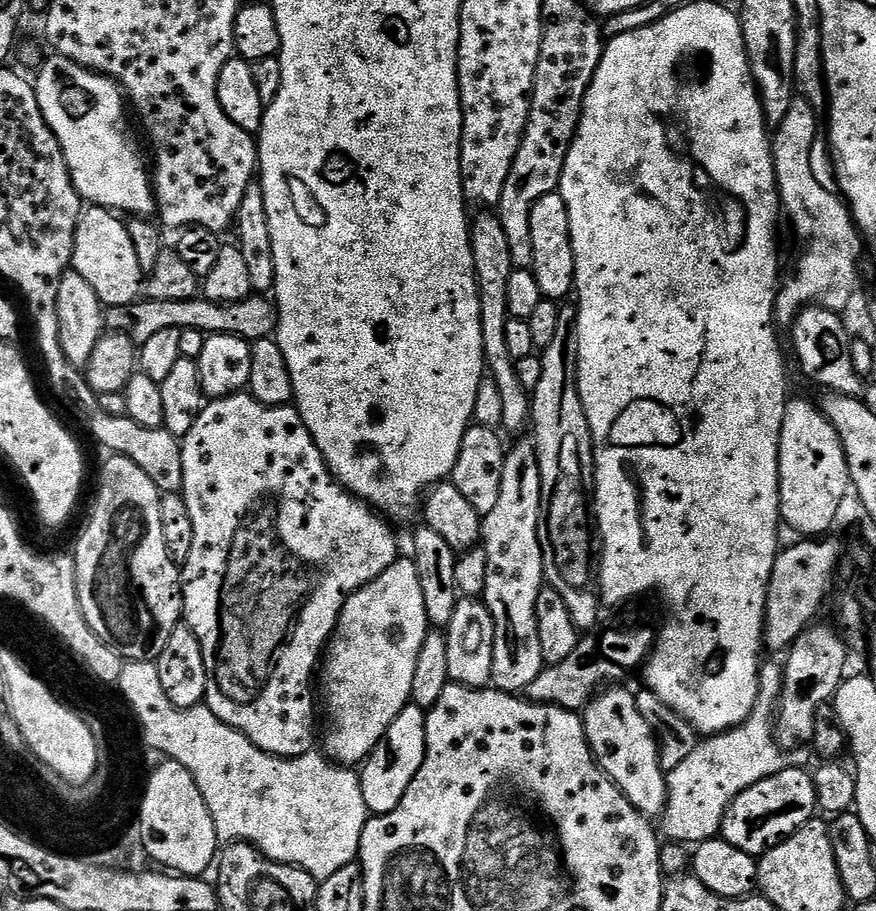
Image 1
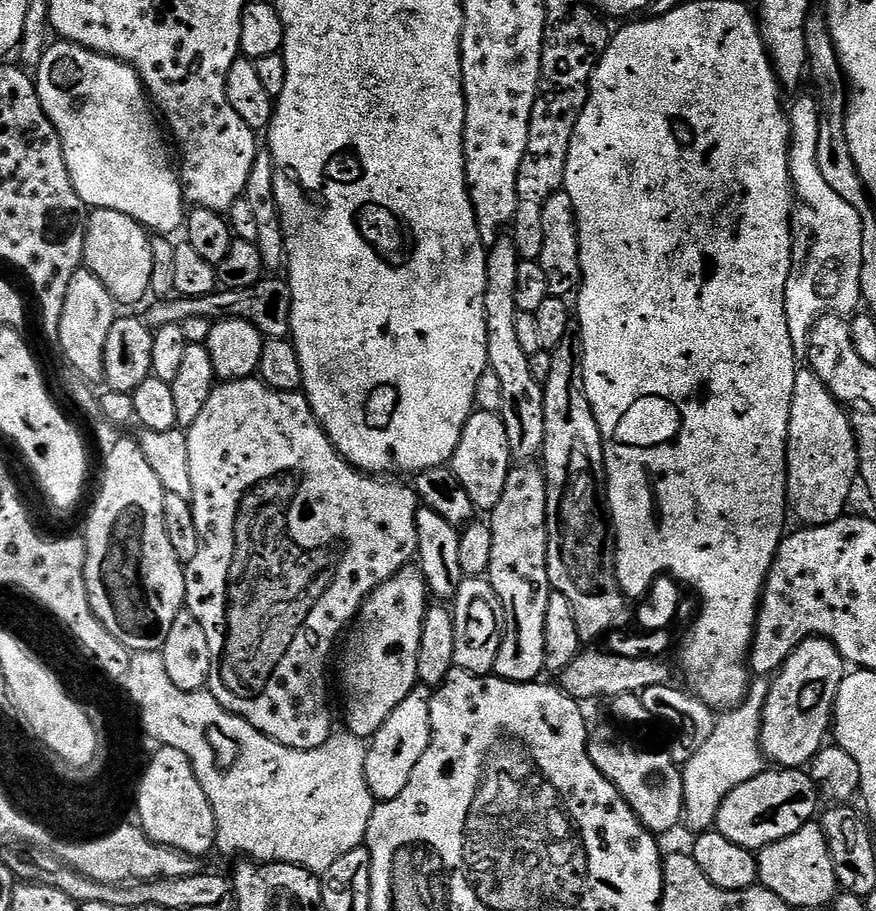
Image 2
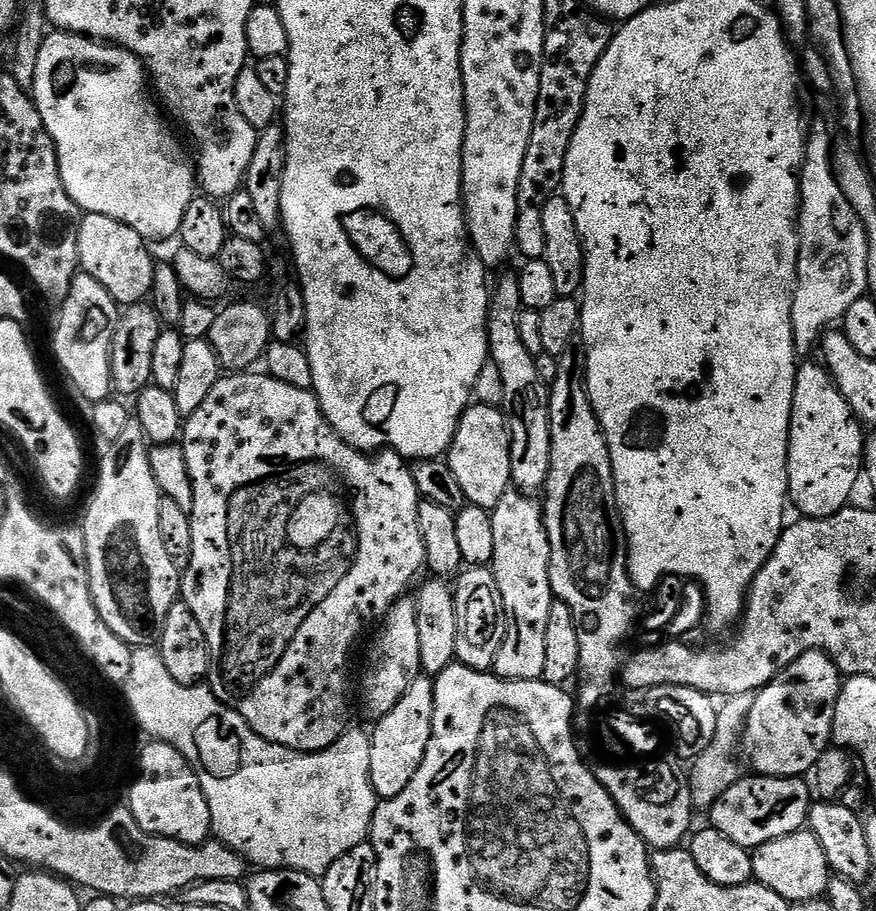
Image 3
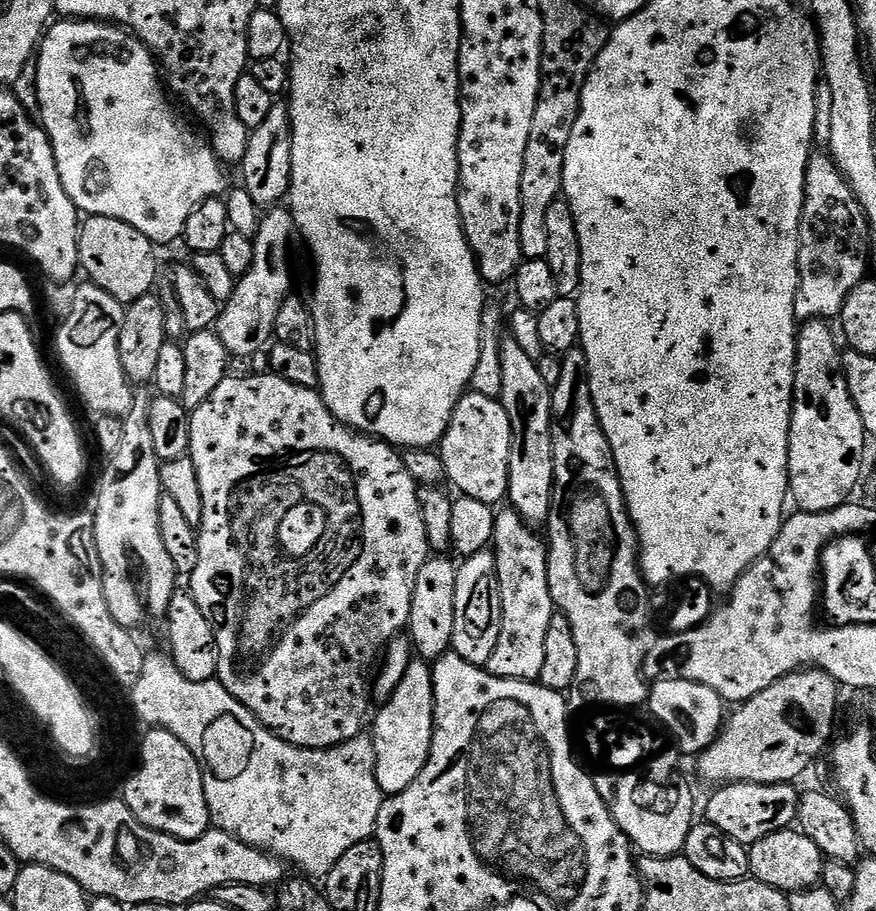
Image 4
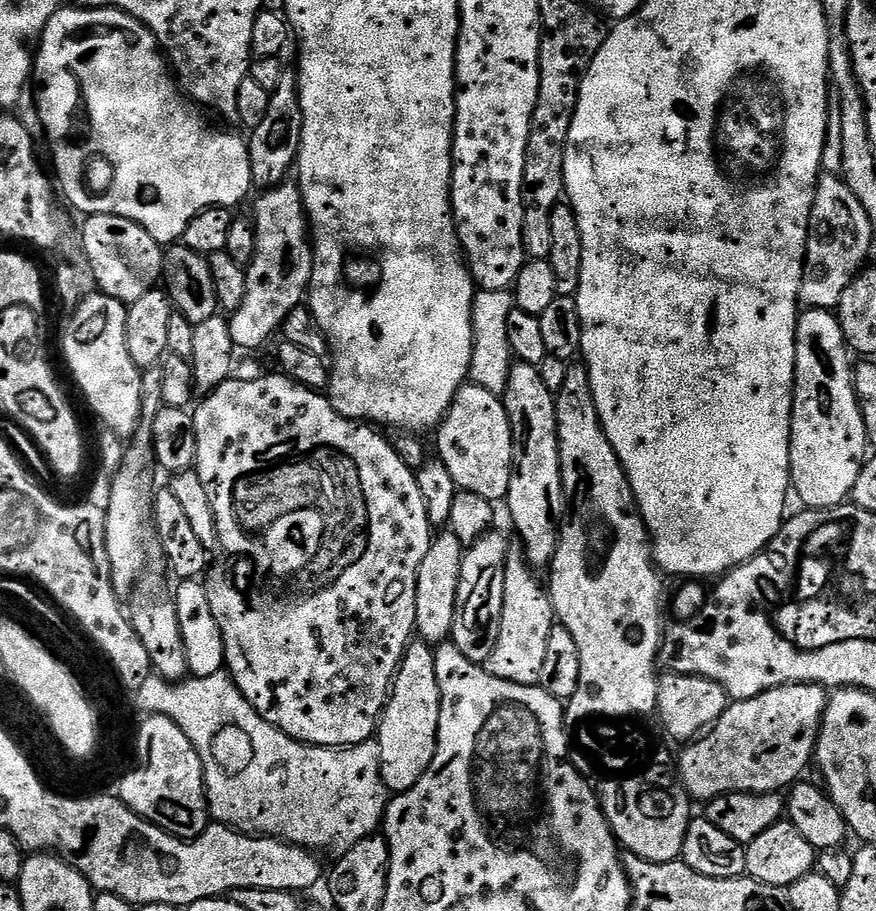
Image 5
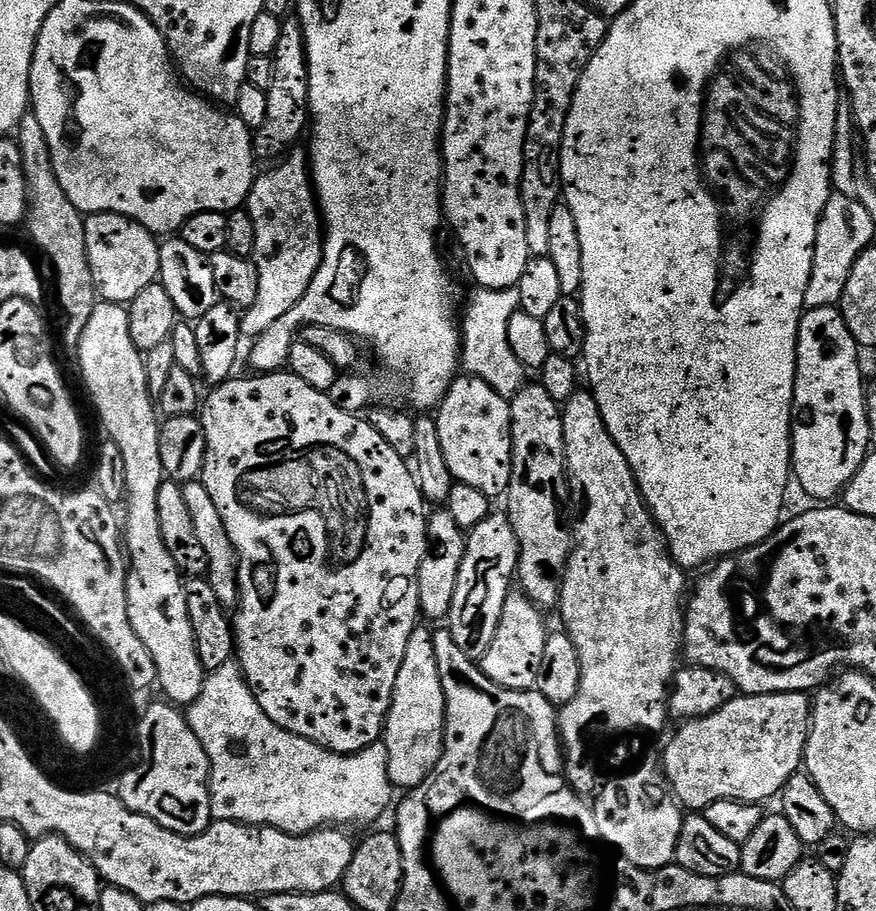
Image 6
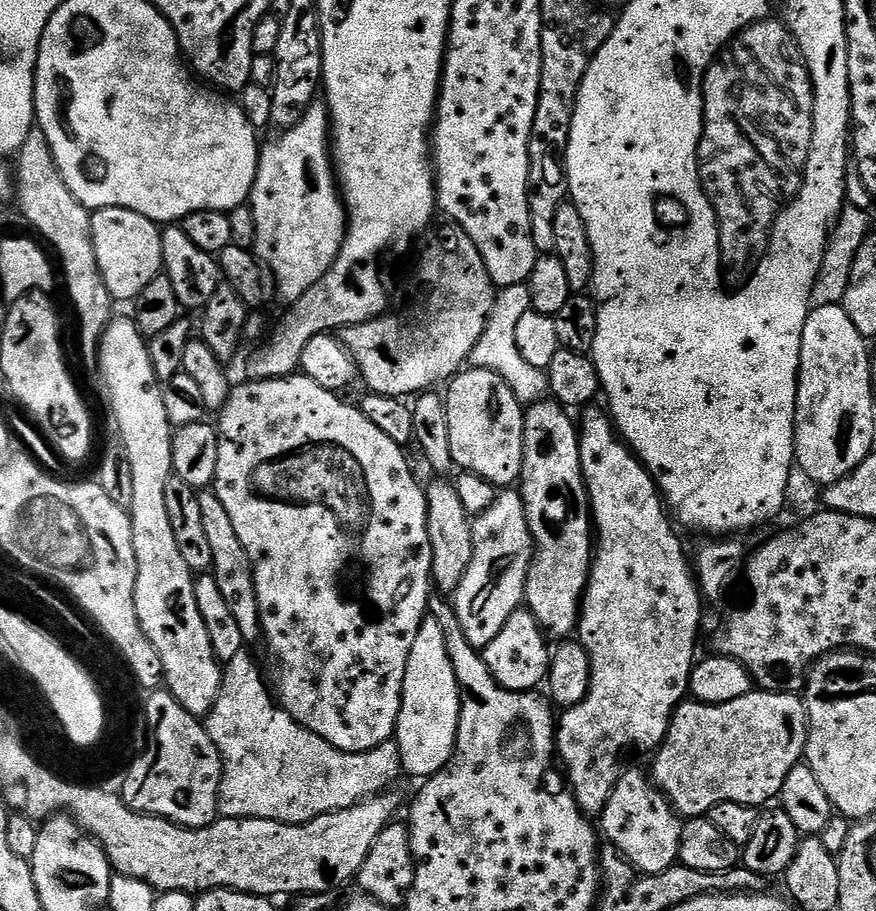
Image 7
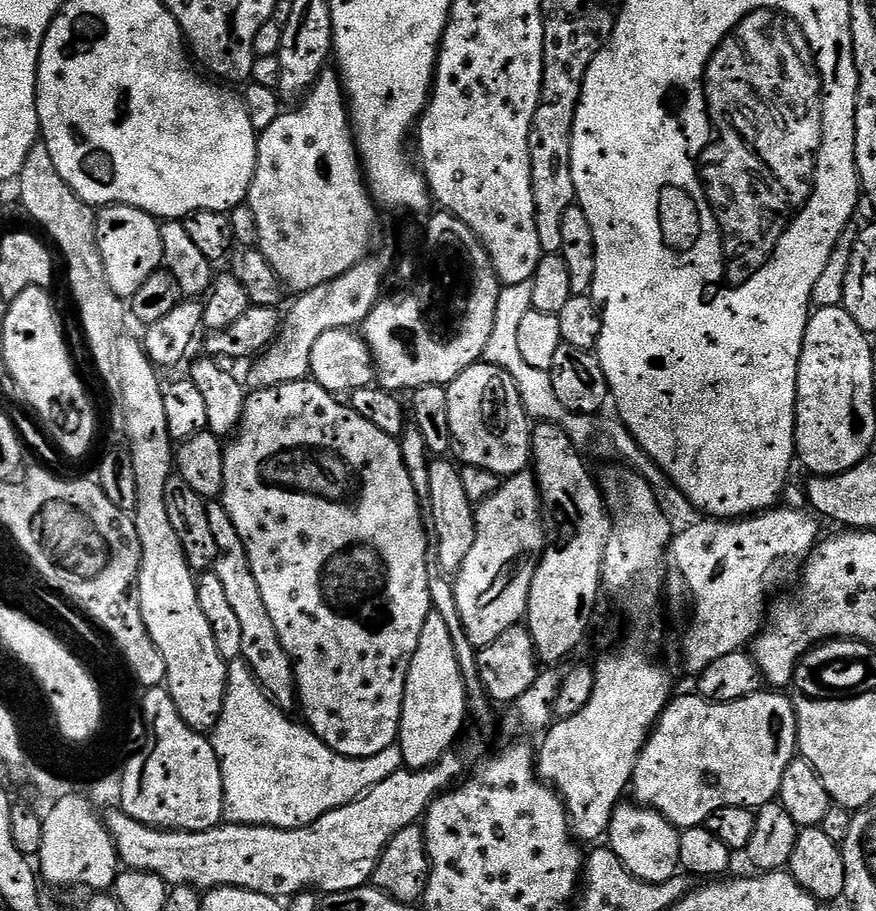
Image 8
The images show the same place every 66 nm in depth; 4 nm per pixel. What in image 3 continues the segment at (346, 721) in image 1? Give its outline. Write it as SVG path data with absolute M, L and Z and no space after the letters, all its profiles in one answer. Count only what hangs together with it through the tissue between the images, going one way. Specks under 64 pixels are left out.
M401 598L388 609L387 616L383 617L384 629L376 636L372 649L368 652L368 669L360 680L360 696L364 699L364 708L372 715L379 718L390 714L394 706L398 706L398 698L406 694L410 682L415 676L421 675L420 659L418 658L418 626L416 625L416 602L412 598Z

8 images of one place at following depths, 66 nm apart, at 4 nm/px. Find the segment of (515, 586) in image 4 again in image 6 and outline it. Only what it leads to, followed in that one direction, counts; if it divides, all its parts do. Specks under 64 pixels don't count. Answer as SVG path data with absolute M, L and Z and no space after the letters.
M509 591L498 630L494 630L494 642L490 642L490 650L486 650L486 654L478 661L490 682L506 690L531 692L535 689L538 674L542 674L542 658L546 654L546 642L550 635L550 628L544 625L544 616L545 613L537 608L525 592Z

